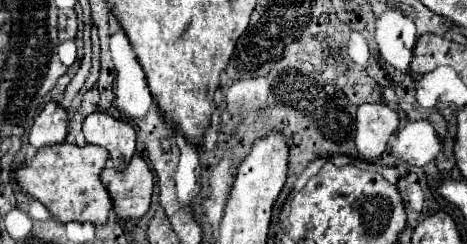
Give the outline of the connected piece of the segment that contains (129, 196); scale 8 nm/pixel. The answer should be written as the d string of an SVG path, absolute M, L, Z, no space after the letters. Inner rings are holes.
M134 153L130 163L122 171L106 167L100 173L100 179L112 197L114 213L118 217L138 219L148 211L154 175L150 173L140 153Z

